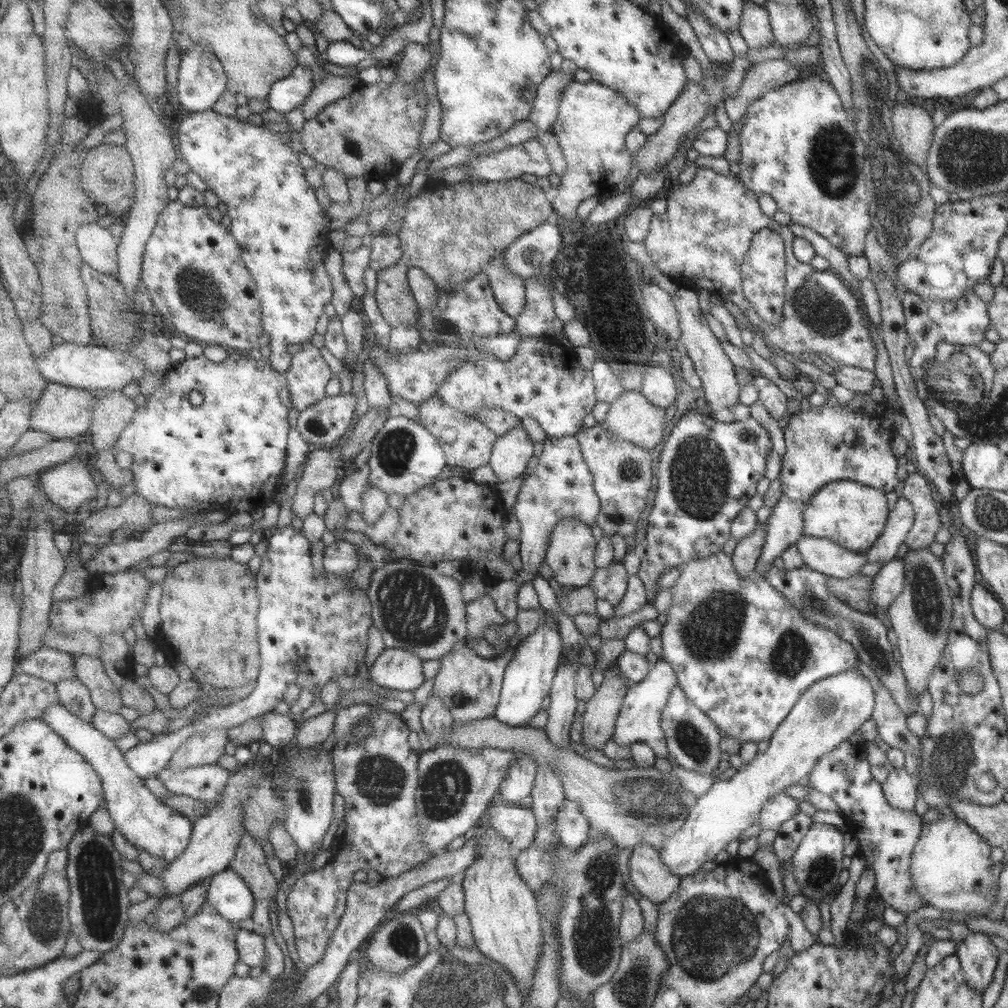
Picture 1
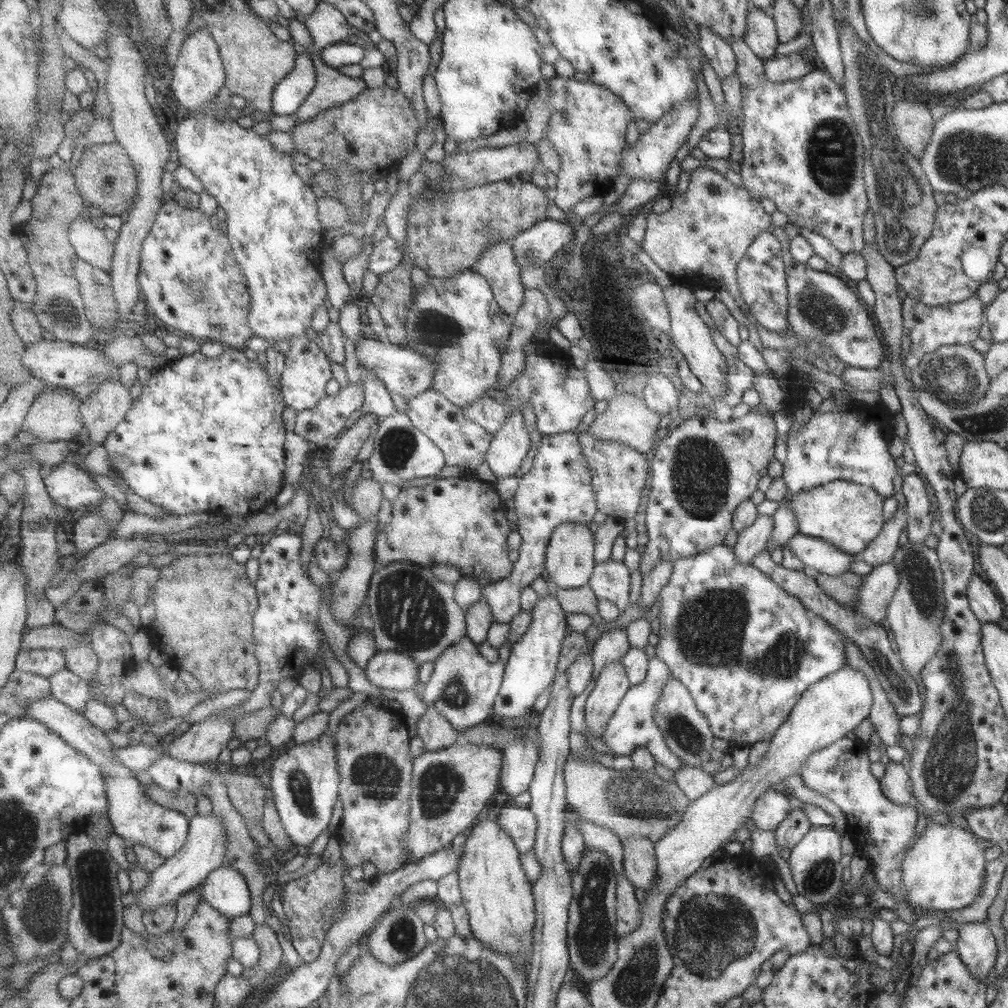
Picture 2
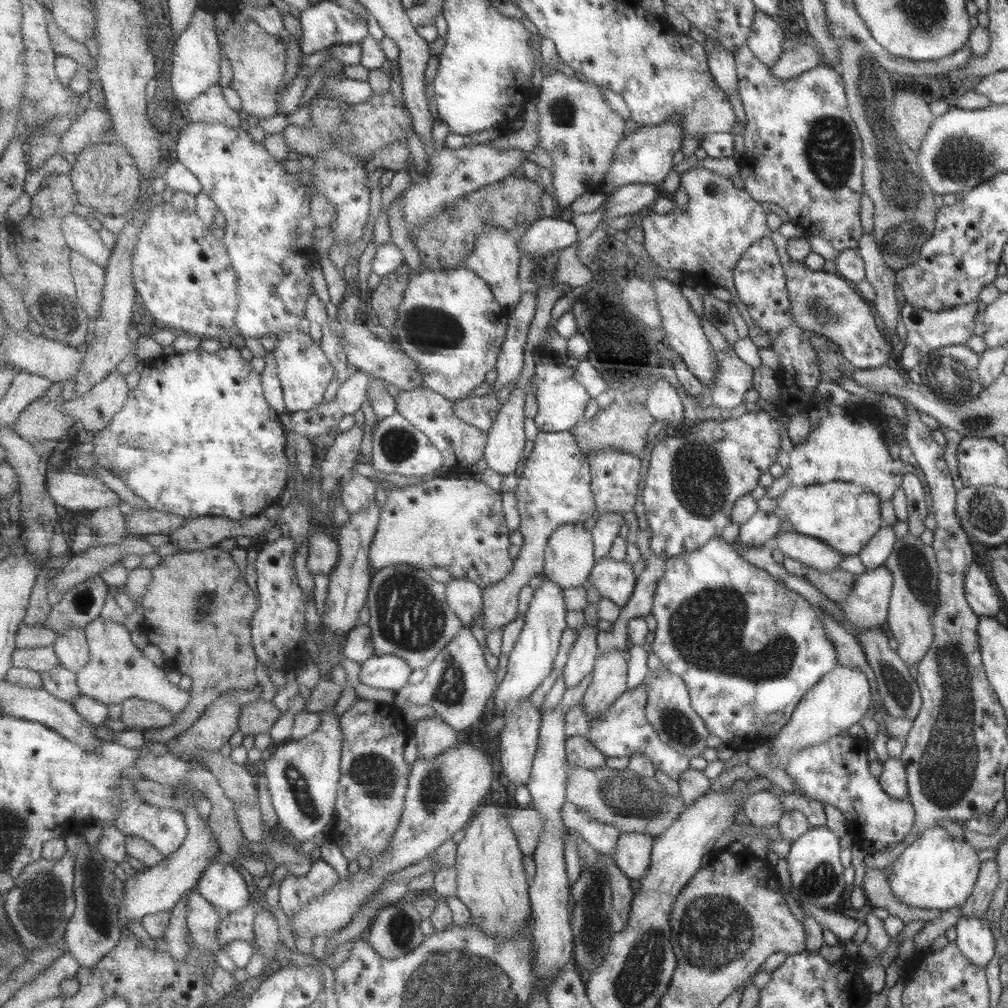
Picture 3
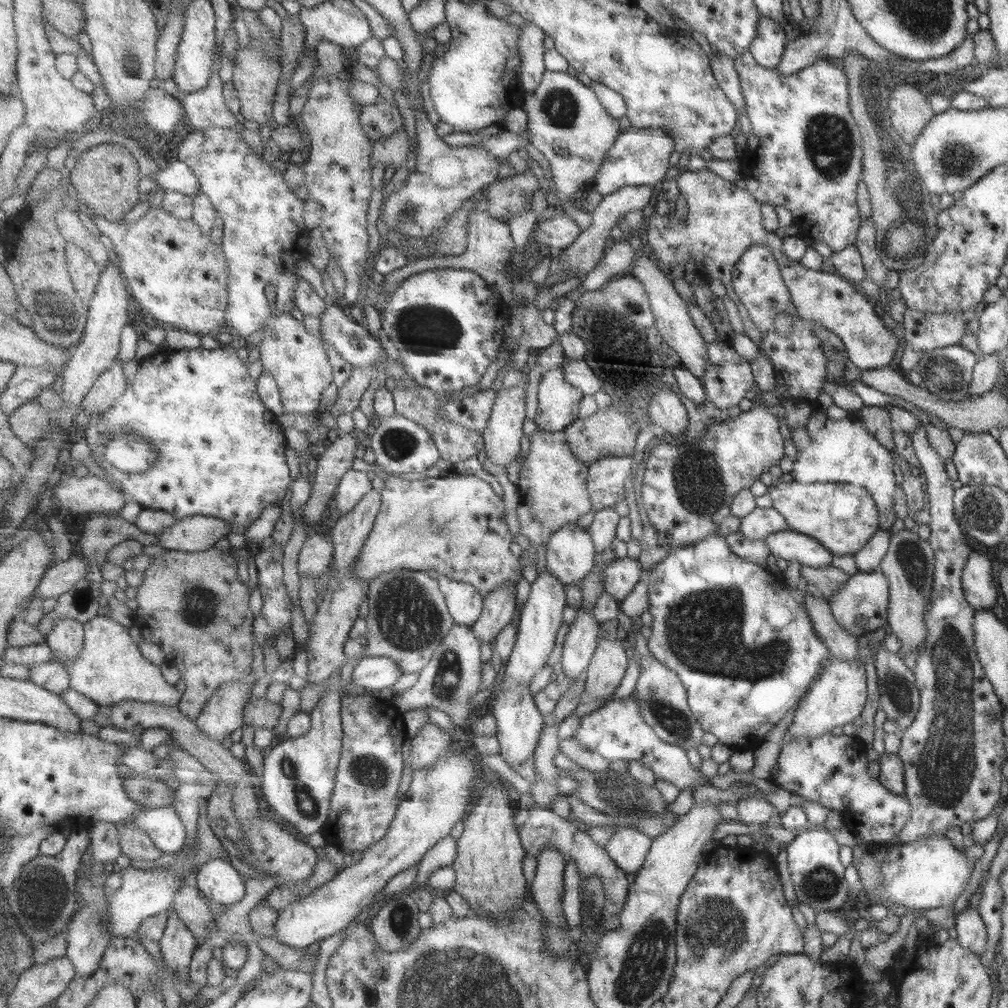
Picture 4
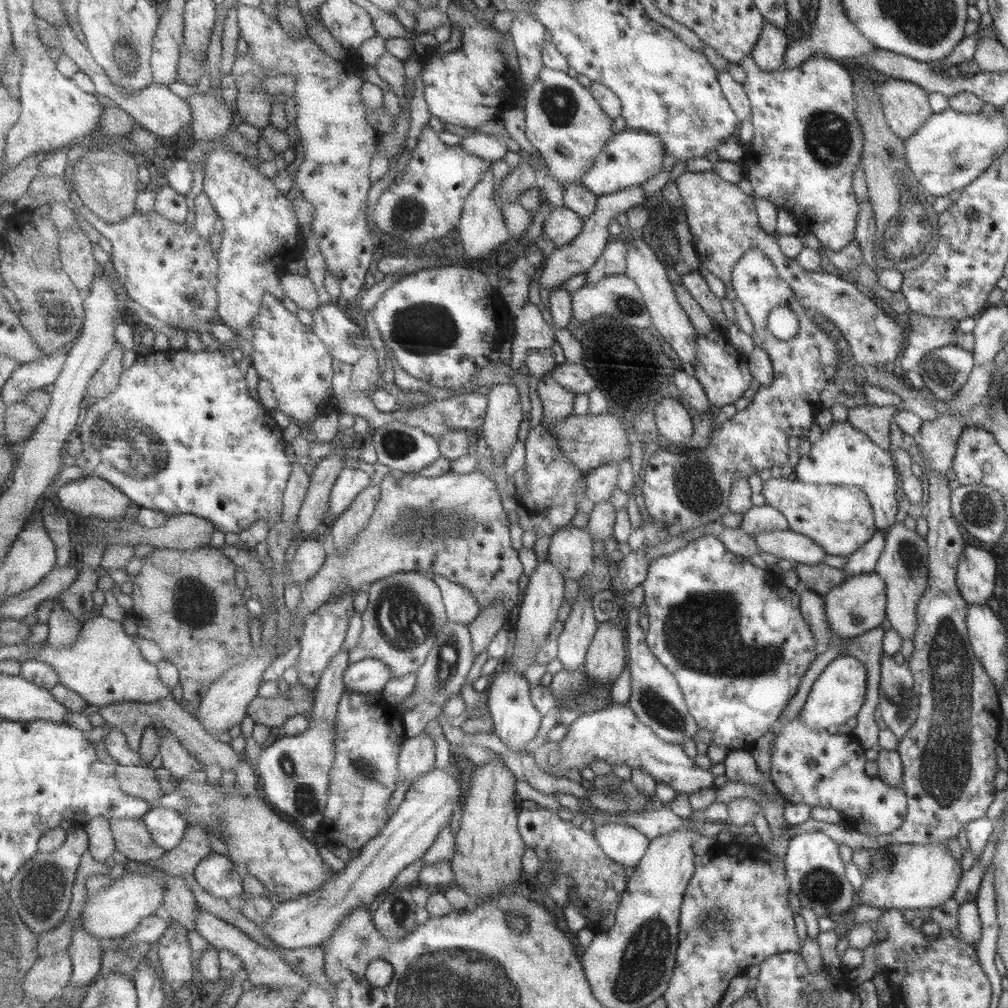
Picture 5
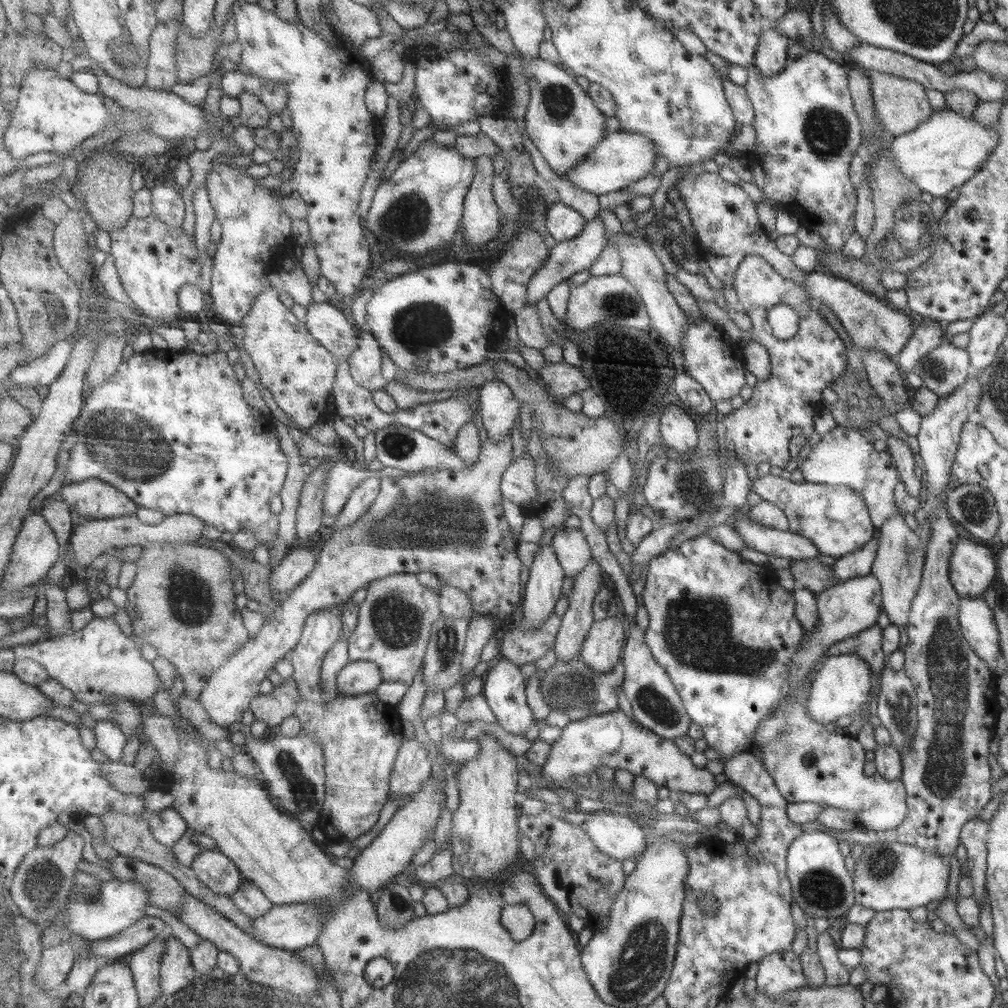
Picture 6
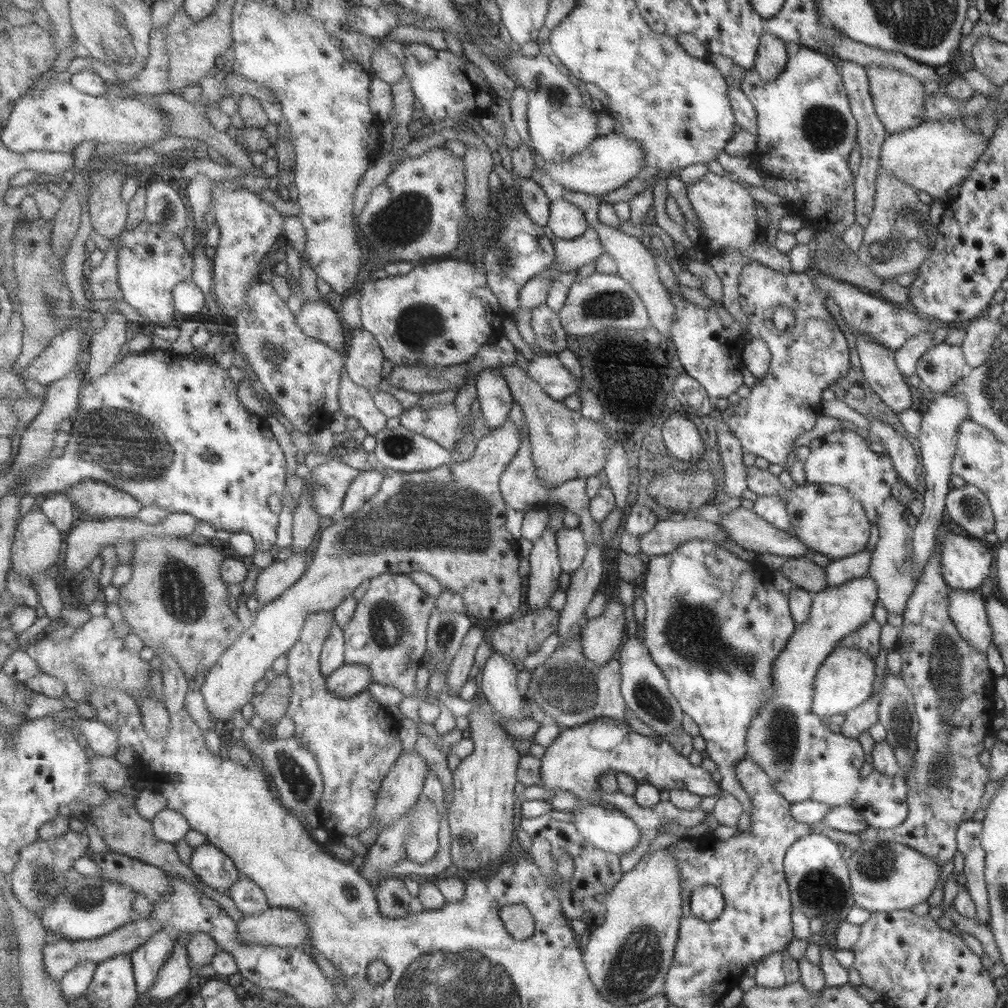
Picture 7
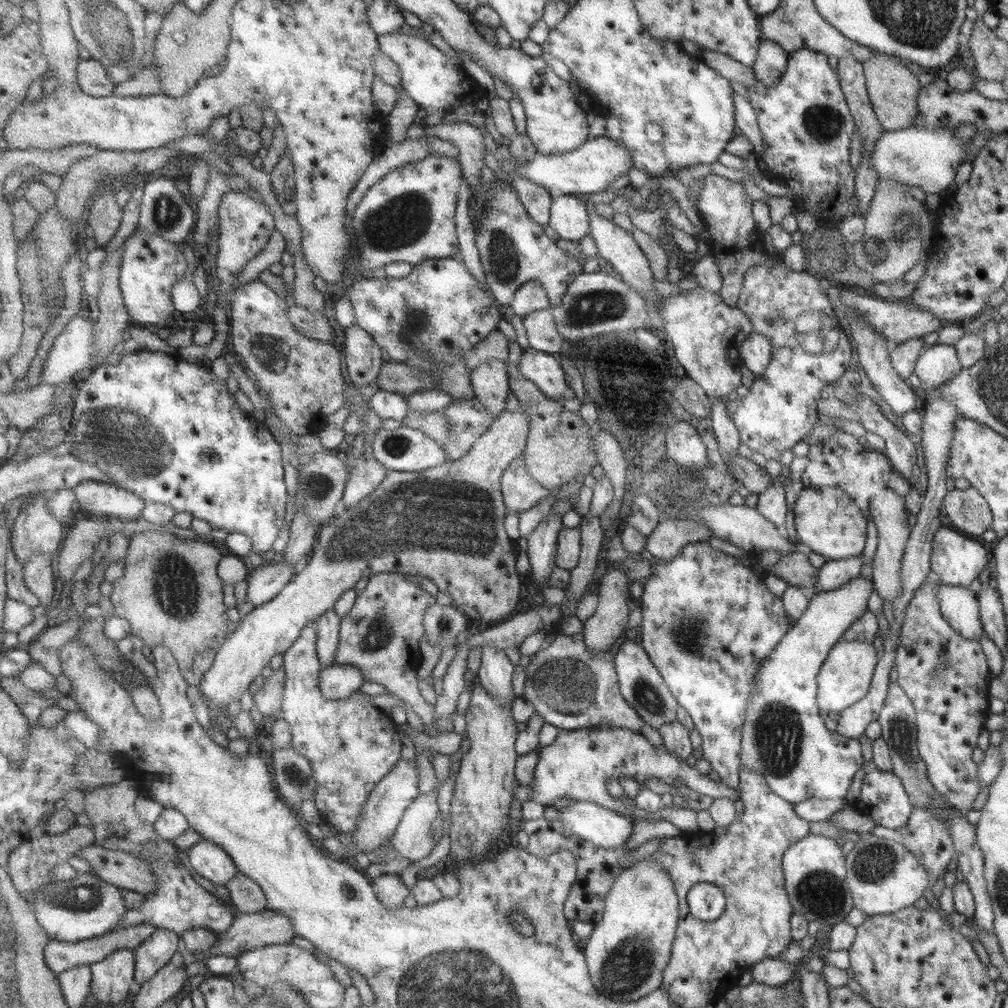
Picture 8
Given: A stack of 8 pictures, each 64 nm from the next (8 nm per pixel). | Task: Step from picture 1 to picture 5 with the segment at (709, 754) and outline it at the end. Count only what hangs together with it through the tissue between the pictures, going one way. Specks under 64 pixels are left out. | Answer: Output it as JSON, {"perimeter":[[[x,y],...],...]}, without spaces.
{"perimeter":[[[626,608],[625,612],[628,616],[627,667],[631,671],[629,706],[634,710],[637,718],[651,727],[657,738],[663,742],[681,745],[687,741],[694,741],[695,733],[699,728],[689,714],[675,677],[655,658],[654,654],[651,654],[645,642],[645,634],[637,625],[640,616],[638,609]]]}

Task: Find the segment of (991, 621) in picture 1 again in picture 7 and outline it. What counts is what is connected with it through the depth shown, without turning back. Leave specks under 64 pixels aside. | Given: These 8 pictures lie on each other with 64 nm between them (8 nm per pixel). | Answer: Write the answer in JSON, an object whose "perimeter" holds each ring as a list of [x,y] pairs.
{"perimeter":[[[947,533],[941,541],[940,573],[955,591],[975,591],[989,576],[991,552],[974,537]]]}

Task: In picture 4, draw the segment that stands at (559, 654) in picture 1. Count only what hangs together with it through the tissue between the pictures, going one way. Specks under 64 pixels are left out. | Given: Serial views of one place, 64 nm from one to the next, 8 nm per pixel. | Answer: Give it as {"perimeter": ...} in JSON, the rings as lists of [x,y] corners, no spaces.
{"perimeter":[[[550,570],[542,572],[531,588],[531,597],[521,612],[518,641],[513,649],[505,670],[501,689],[494,695],[492,714],[498,720],[498,741],[500,753],[511,768],[527,762],[535,752],[543,735],[544,721],[533,700],[528,684],[546,666],[555,650],[559,629],[564,626],[565,608],[568,606],[566,586]]]}

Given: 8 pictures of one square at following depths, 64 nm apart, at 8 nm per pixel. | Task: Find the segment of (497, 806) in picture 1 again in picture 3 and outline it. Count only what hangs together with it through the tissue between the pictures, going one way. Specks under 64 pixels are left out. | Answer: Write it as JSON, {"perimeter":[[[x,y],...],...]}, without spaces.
{"perimeter":[[[509,804],[509,819],[511,828],[518,835],[518,841],[525,855],[533,855],[537,850],[542,832],[544,831],[544,816],[532,805],[519,808]]]}

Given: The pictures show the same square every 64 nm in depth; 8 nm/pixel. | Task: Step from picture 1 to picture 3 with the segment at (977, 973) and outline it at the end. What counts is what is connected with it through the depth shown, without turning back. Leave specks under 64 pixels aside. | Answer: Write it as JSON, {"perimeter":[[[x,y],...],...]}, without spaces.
{"perimeter":[[[972,916],[959,917],[954,926],[957,933],[956,946],[959,953],[967,958],[971,965],[983,969],[993,958],[995,939],[987,921]]]}

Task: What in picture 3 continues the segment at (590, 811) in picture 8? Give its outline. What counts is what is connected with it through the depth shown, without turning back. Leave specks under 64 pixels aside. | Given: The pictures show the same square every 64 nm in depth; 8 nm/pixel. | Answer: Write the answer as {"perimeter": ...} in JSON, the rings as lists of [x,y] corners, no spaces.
{"perimeter":[[[621,832],[618,836],[614,862],[631,880],[640,880],[650,868],[652,838],[640,832]]]}

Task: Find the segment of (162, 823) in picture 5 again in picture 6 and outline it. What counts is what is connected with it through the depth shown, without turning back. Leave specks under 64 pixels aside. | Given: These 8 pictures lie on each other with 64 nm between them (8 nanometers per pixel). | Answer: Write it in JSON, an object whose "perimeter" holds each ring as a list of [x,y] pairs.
{"perimeter":[[[173,807],[147,817],[155,838],[165,846],[174,847],[190,827],[187,820]]]}

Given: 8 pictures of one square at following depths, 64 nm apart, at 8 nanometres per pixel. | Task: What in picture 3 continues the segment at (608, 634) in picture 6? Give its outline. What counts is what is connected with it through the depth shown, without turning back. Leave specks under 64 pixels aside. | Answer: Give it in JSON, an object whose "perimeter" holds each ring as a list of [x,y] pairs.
{"perimeter":[[[609,651],[594,661],[594,667],[590,672],[591,682],[587,687],[583,702],[589,721],[592,717],[600,716],[601,713],[609,710],[610,706],[627,690],[625,673],[625,656],[619,651]]]}

